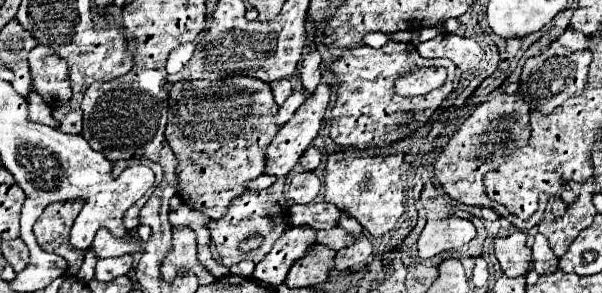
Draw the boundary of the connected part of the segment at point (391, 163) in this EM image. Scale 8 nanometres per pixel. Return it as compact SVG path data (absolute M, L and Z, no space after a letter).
M339 151L327 157L325 165L325 195L339 193L337 205L343 213L357 219L371 237L381 237L395 229L403 215L403 185L401 185L403 153L397 155L367 155Z

